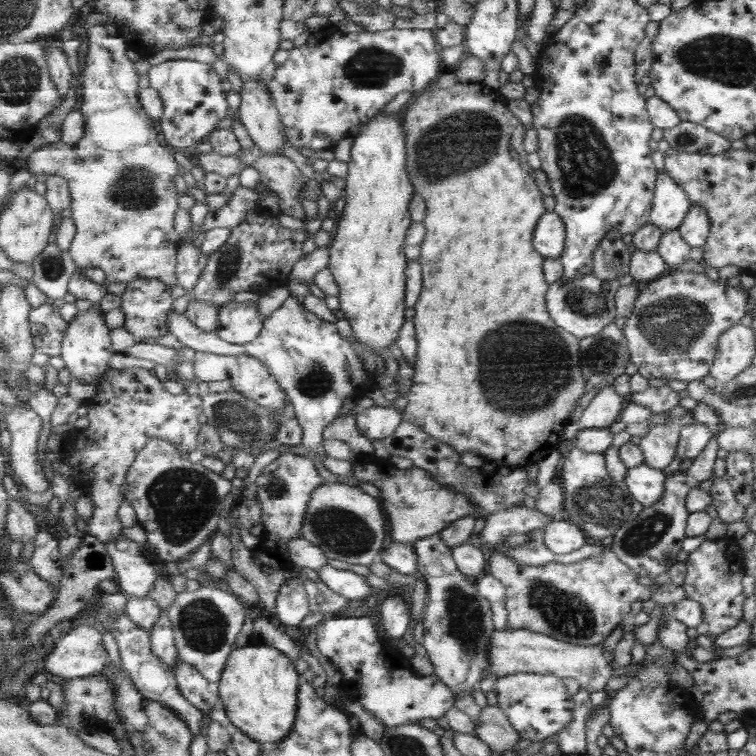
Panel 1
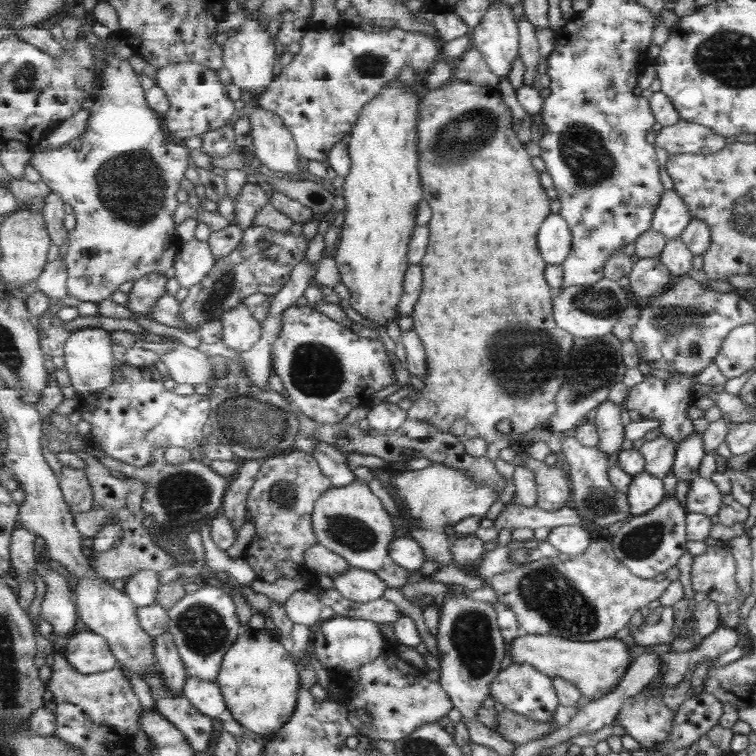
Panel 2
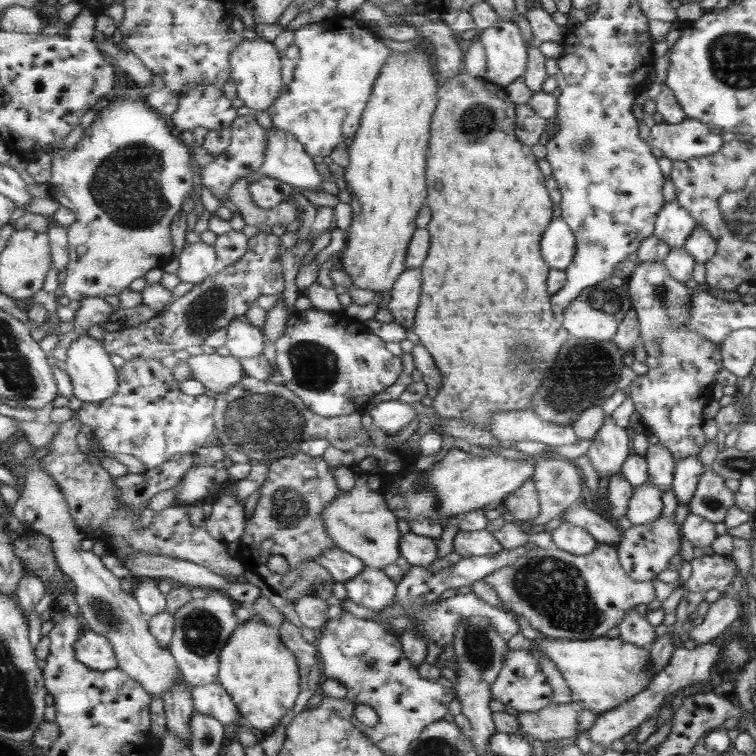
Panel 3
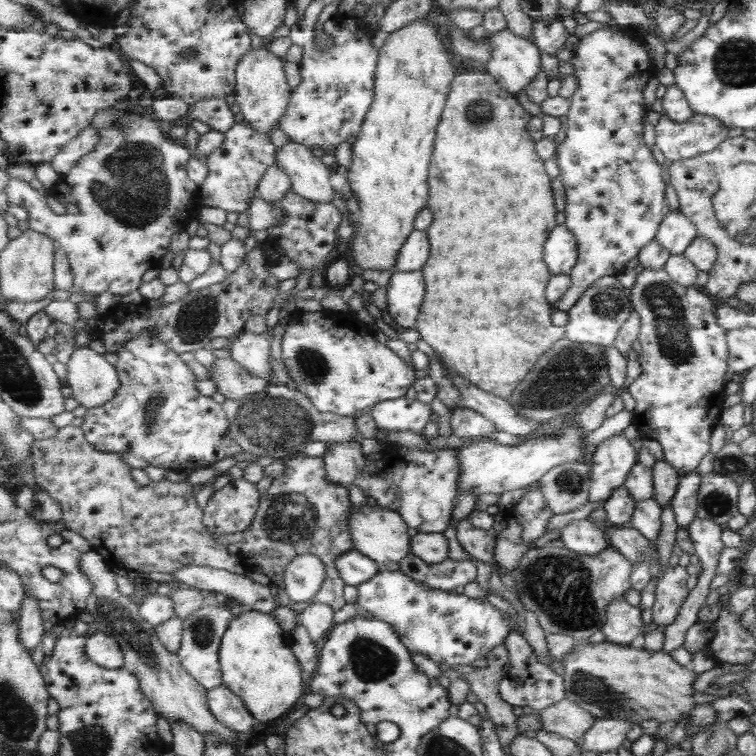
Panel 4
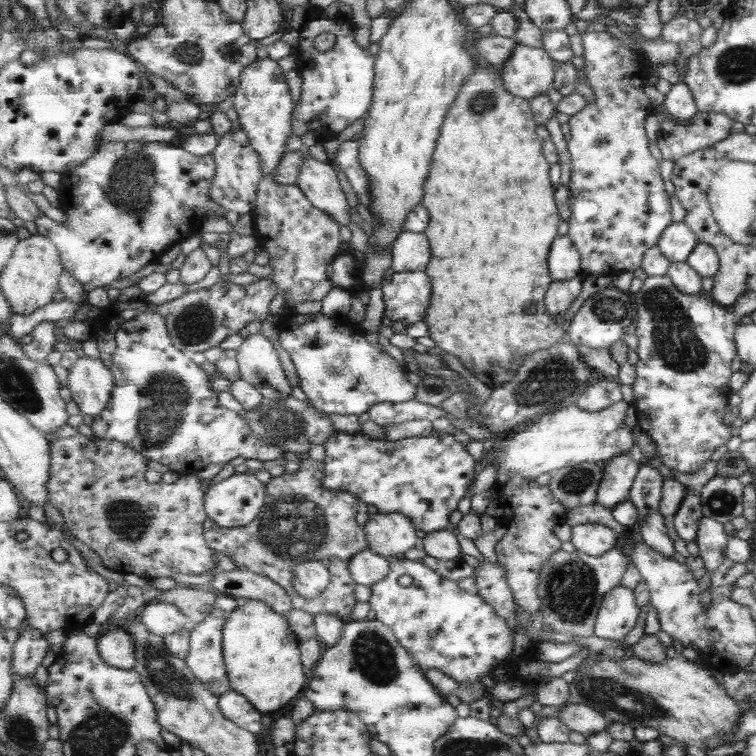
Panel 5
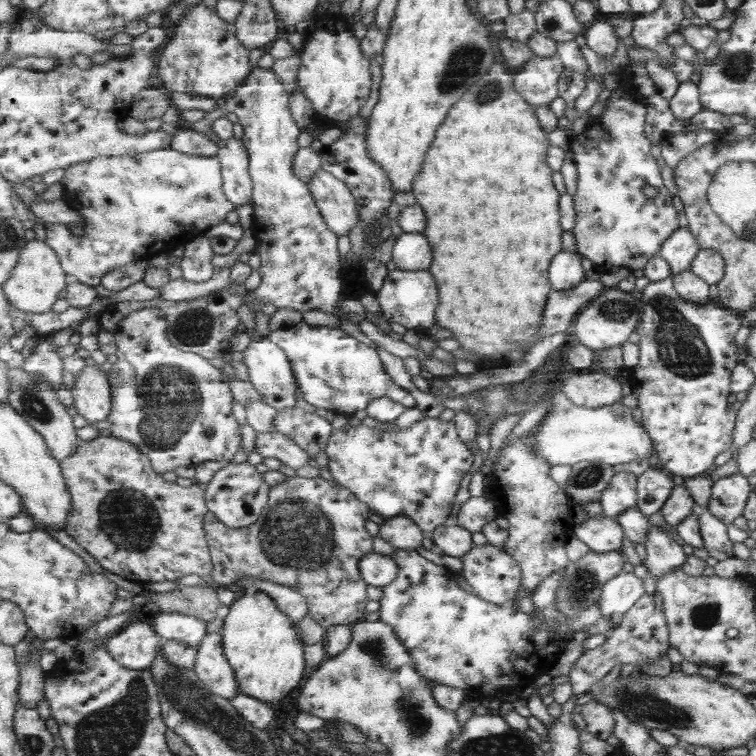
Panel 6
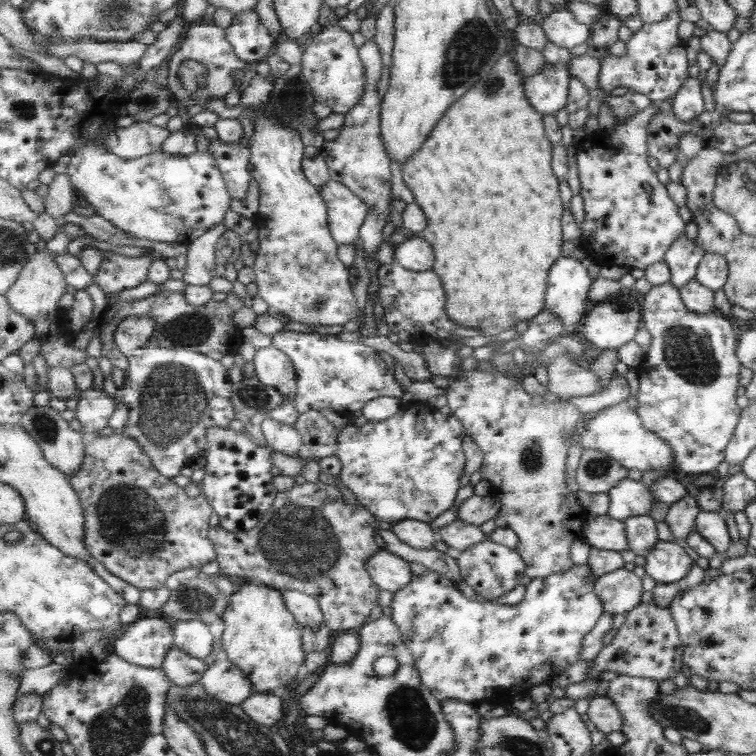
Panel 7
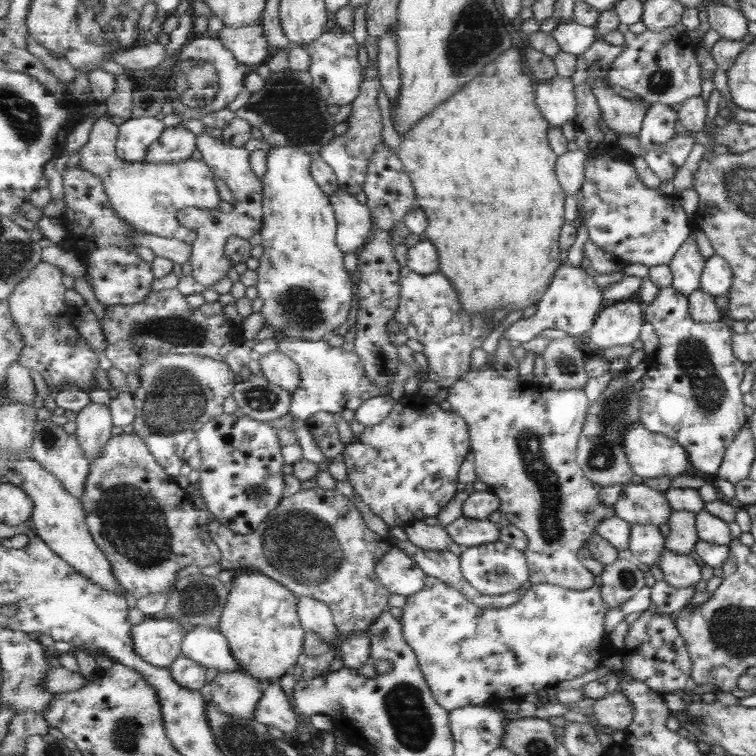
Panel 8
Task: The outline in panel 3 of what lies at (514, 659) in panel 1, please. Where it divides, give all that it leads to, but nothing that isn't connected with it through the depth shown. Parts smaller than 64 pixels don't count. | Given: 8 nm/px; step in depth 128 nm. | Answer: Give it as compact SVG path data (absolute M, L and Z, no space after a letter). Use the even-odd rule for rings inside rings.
M617 638L533 640L531 653L545 651L557 663L572 693L572 704L578 710L589 710L601 715L630 702L637 694L653 682L655 672L651 673L651 652Z

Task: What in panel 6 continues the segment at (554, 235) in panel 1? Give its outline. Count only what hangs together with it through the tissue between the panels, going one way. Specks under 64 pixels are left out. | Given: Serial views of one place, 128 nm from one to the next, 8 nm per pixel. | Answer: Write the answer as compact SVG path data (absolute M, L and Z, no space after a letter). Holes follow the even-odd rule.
M561 250L550 266L550 282L554 290L573 290L584 280L585 272L581 266L581 255Z

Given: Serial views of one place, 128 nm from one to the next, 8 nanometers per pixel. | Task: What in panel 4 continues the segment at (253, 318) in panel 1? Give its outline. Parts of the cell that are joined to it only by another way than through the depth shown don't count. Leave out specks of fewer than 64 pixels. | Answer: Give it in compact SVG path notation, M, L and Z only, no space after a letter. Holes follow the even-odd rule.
M241 330L231 342L231 357L238 361L247 372L253 376L265 378L271 383L271 341L262 334L255 334L253 331Z

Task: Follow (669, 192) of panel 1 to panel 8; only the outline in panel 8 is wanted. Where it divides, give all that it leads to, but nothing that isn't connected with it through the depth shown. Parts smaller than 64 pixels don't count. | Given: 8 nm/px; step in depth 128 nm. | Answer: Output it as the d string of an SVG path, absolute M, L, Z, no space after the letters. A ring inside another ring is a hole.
M690 236L667 264L672 274L670 285L683 295L687 296L695 288L700 288L699 278L704 258L699 253L693 236Z

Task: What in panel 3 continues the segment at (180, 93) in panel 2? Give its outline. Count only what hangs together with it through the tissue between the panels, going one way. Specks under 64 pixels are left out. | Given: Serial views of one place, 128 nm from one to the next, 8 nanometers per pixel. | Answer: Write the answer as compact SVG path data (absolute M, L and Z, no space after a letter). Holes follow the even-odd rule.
M199 86L181 95L178 112L169 118L174 130L189 132L203 127L208 131L231 127L239 117L231 100L225 98L221 87Z

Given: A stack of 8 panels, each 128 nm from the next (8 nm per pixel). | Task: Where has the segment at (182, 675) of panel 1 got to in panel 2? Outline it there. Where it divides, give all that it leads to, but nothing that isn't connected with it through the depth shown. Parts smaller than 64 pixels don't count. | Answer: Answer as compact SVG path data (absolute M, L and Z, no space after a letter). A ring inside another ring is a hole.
M188 676L187 684L183 690L186 698L201 713L218 719L225 713L229 713L228 704L222 694L221 687L216 681L201 680Z

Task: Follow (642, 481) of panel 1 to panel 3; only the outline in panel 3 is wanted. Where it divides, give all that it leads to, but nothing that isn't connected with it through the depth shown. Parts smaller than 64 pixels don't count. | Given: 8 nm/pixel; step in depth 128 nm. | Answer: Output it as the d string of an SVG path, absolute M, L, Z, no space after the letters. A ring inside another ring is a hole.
M651 482L634 488L633 496L629 500L628 520L635 526L655 522L661 513L661 493Z

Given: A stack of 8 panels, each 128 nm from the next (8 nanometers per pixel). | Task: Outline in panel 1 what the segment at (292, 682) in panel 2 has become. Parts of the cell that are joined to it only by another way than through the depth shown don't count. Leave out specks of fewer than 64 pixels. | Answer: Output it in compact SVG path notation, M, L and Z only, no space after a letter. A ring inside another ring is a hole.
M255 640L233 649L218 682L220 698L231 724L263 744L264 748L285 740L296 724L299 674L289 656Z

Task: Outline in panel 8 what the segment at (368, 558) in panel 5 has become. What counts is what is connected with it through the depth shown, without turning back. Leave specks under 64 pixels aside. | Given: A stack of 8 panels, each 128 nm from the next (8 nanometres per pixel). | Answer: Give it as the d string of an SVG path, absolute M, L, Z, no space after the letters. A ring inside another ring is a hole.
M396 545L378 563L376 572L381 583L392 594L406 598L421 593L428 578L419 563Z

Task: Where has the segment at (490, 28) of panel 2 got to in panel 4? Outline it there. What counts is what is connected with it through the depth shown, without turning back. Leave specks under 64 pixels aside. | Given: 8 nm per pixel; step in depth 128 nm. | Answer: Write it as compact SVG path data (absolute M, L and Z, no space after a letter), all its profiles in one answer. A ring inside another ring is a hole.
M507 28L488 33L493 45L493 56L486 63L486 70L510 94L519 95L543 70L541 49Z

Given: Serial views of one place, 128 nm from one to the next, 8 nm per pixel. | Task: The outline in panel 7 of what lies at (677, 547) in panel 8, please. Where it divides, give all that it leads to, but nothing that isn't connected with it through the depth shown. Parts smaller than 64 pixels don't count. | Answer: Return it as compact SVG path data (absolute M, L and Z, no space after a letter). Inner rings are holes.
M689 493L681 500L668 505L664 522L673 534L675 543L685 541L685 536L689 536L689 530L694 530L695 516L699 511L695 498Z

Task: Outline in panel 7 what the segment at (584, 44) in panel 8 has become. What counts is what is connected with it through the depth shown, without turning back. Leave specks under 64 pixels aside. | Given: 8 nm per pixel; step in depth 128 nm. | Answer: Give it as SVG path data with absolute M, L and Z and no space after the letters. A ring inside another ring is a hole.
M568 3L557 6L549 15L543 17L541 27L545 29L550 42L566 49L575 48L579 44L589 43L593 29L579 22L568 9Z

